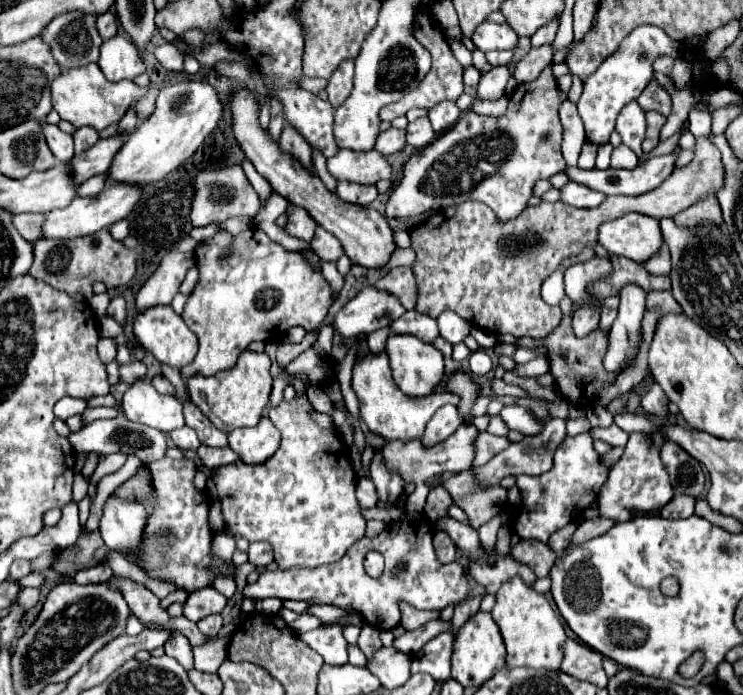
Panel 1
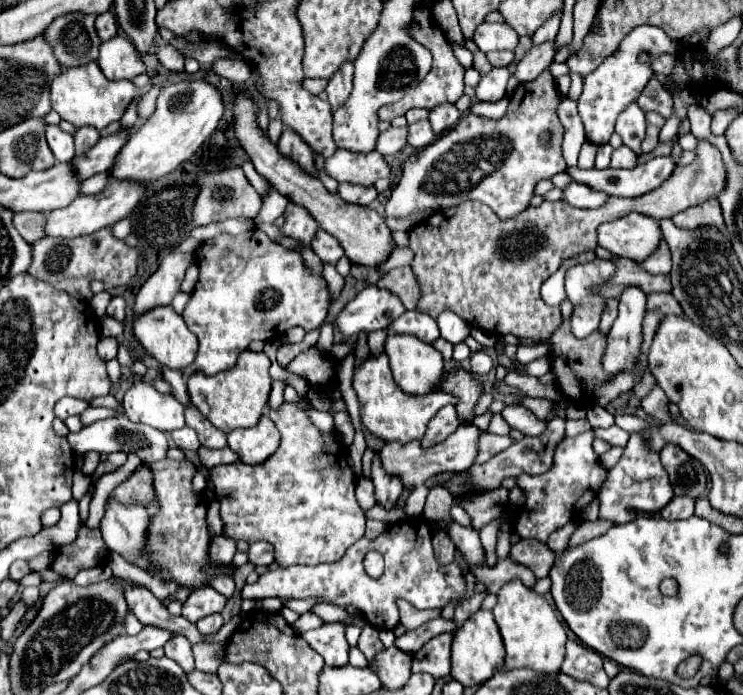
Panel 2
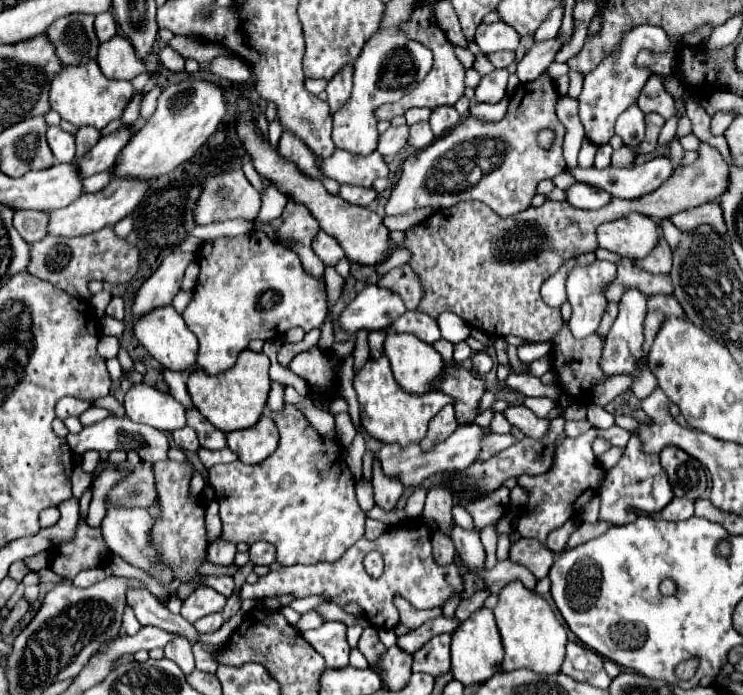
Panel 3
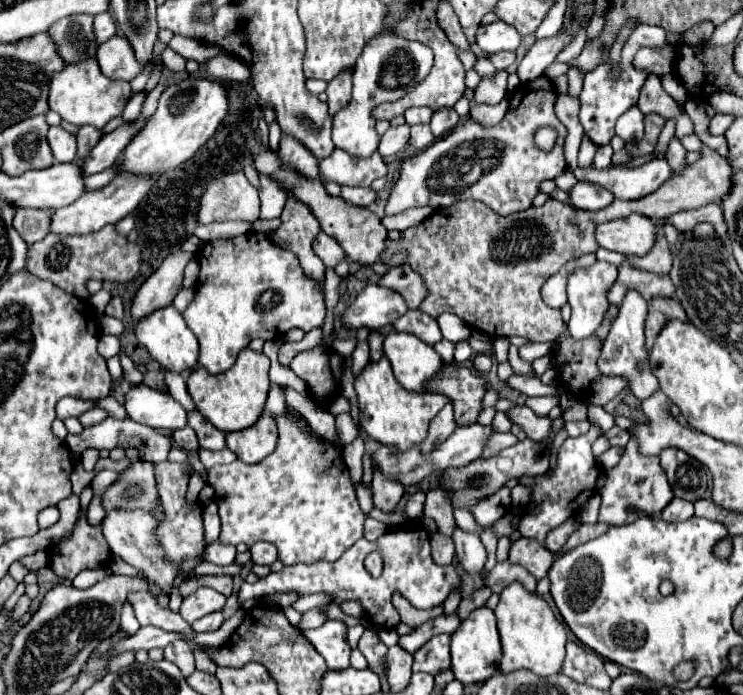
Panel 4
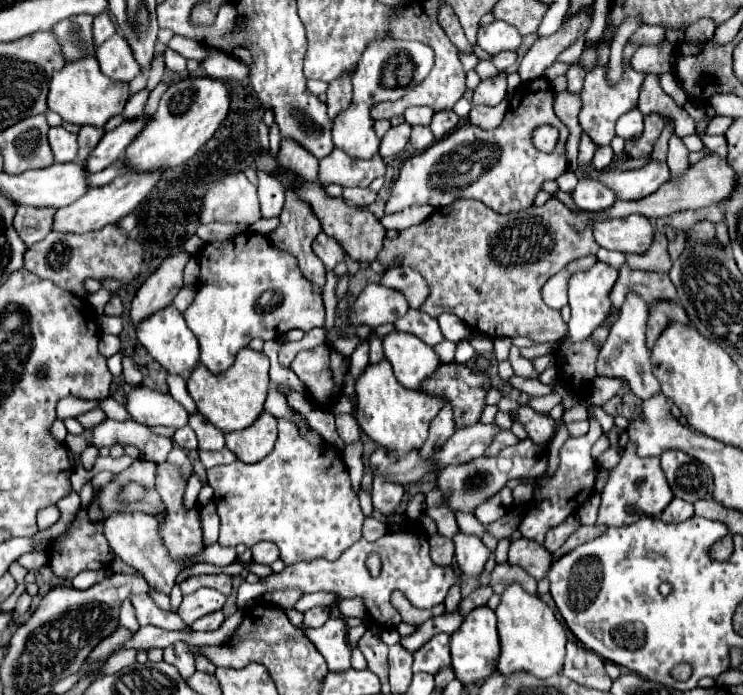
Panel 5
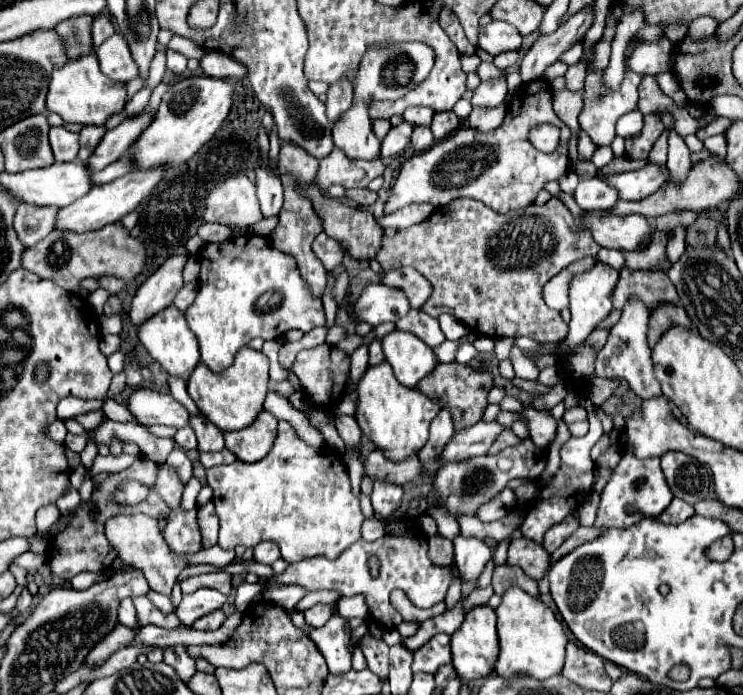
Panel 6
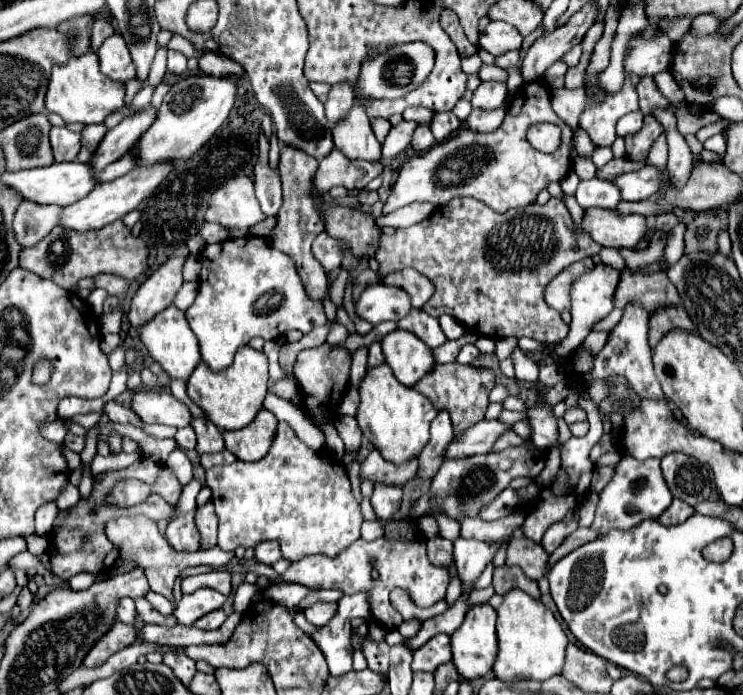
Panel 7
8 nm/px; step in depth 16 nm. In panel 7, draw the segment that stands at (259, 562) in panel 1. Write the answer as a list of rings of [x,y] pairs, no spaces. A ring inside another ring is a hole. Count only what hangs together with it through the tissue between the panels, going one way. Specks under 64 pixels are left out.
[[[264,540],[254,550],[256,550],[256,560],[262,564],[268,564],[268,566],[276,564],[282,558],[280,556],[280,544],[276,544],[274,540]]]

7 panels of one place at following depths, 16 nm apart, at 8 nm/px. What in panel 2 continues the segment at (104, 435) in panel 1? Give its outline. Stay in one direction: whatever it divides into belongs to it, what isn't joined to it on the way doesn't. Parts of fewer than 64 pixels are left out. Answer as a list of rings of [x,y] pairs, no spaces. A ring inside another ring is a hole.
[[[114,416],[114,418],[106,418],[106,420],[98,420],[90,426],[84,426],[78,434],[68,434],[68,444],[72,446],[74,454],[84,454],[88,450],[94,450],[94,452],[116,452],[116,450],[122,450],[122,452],[136,452],[140,456],[142,462],[146,464],[152,464],[152,462],[158,462],[158,460],[164,460],[166,458],[166,452],[168,452],[168,438],[164,432],[152,428],[152,426],[146,426],[146,424],[136,424],[132,420],[128,420],[126,416]]]

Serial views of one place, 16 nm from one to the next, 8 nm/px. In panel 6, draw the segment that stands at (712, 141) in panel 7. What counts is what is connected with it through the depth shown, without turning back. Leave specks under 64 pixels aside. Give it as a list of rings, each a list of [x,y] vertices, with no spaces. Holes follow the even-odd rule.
[[[722,134],[718,136],[710,136],[704,140],[704,146],[710,150],[710,152],[718,152],[718,156],[722,156],[726,152],[726,138]]]

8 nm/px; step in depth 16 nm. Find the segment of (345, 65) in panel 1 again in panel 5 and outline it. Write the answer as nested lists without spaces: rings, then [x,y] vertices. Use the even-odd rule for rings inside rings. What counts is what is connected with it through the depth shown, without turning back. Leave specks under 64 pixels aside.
[[[342,76],[342,78],[334,80],[328,86],[328,92],[326,94],[328,94],[328,100],[326,100],[328,116],[330,116],[330,120],[334,120],[352,102],[352,82],[350,82],[350,78],[348,76]]]

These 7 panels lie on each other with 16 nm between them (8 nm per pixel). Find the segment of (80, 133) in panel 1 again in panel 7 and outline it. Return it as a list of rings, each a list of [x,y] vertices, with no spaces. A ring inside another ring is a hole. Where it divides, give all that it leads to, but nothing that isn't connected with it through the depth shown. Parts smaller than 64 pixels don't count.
[[[94,124],[94,126],[86,126],[82,132],[82,150],[78,154],[78,160],[84,162],[88,158],[94,156],[100,140],[104,138],[104,134],[108,132],[108,128],[104,124]]]

